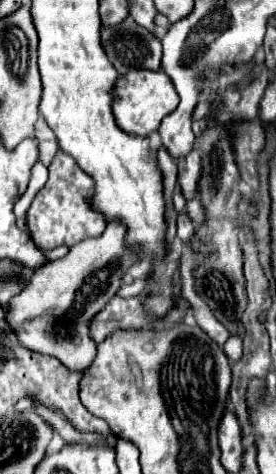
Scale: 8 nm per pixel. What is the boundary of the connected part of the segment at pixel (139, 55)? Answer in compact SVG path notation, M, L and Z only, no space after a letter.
M130 17L114 27L102 25L100 41L106 57L120 75L126 75L130 69L160 69L160 41Z

